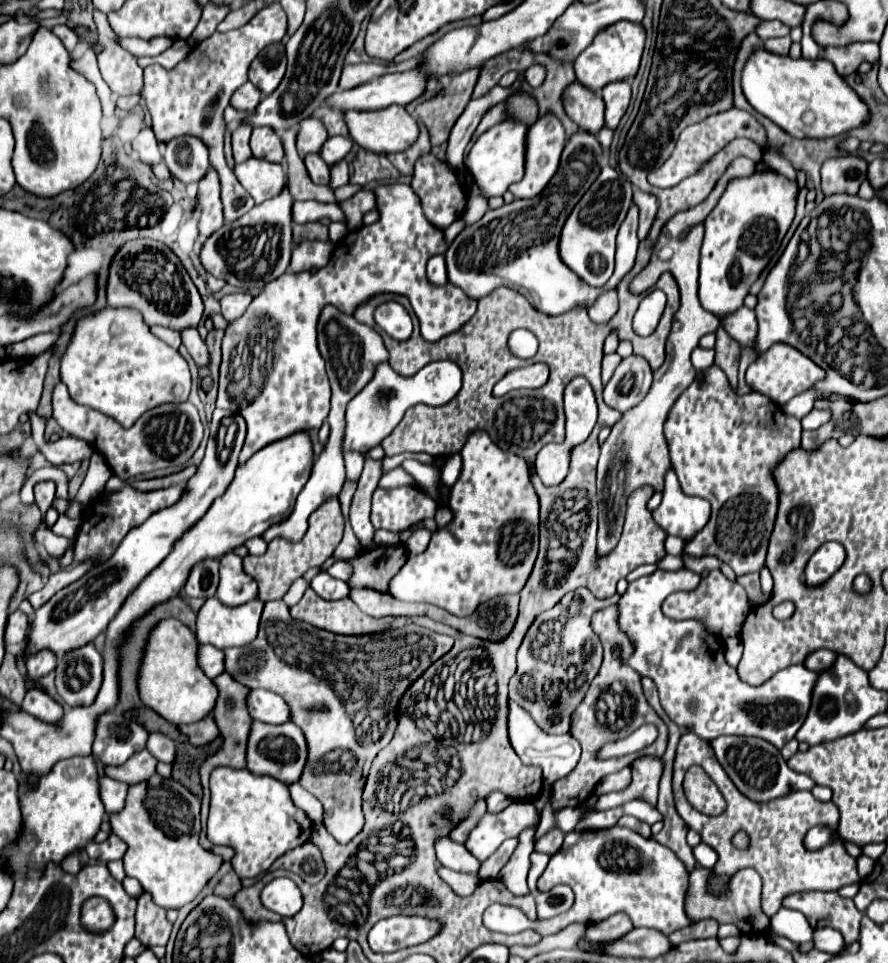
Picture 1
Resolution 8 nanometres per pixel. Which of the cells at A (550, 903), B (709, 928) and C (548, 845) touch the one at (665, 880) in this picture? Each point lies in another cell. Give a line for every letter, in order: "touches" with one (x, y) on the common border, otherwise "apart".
A: touches (566, 910)
B: touches (680, 928)
C: touches (560, 846)

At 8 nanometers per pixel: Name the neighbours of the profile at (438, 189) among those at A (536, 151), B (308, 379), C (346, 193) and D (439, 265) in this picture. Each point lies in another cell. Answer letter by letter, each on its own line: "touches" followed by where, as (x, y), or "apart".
A: apart
B: touches (422, 210)
C: apart
D: apart

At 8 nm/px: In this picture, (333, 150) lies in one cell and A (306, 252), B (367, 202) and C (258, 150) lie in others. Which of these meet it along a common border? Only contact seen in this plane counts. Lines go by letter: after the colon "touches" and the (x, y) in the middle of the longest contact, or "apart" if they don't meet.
A: apart
B: apart
C: apart

